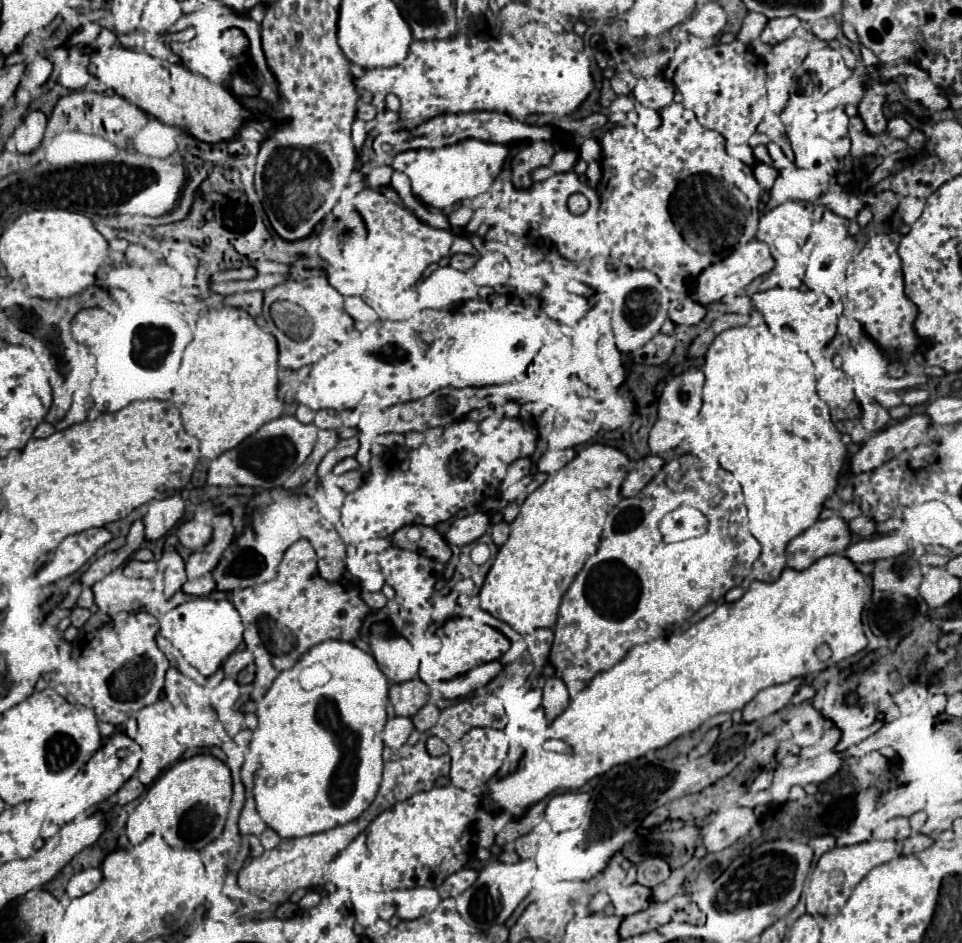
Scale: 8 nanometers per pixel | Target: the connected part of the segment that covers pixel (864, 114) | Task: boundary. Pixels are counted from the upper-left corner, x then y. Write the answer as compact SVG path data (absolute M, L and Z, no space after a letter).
M866 95L860 101L858 111L860 111L860 117L864 119L866 128L872 134L879 134L886 130L887 119L884 116L878 95Z

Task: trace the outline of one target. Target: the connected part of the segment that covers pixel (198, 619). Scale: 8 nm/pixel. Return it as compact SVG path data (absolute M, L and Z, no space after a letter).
M202 597L182 603L160 617L160 635L166 637L184 655L184 659L206 677L216 673L222 661L236 651L236 647L242 643L242 633L244 625L230 601Z

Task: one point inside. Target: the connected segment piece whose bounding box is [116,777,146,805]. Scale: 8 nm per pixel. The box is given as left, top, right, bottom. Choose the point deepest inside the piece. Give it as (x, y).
(133, 789)

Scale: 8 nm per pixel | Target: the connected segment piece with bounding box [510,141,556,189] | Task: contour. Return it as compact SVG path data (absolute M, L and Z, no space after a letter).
M536 141L536 143L528 143L524 147L524 151L520 151L514 159L512 159L512 183L516 189L528 189L532 185L530 179L530 171L538 169L538 167L546 167L550 165L552 157L554 157L554 147L550 141Z

